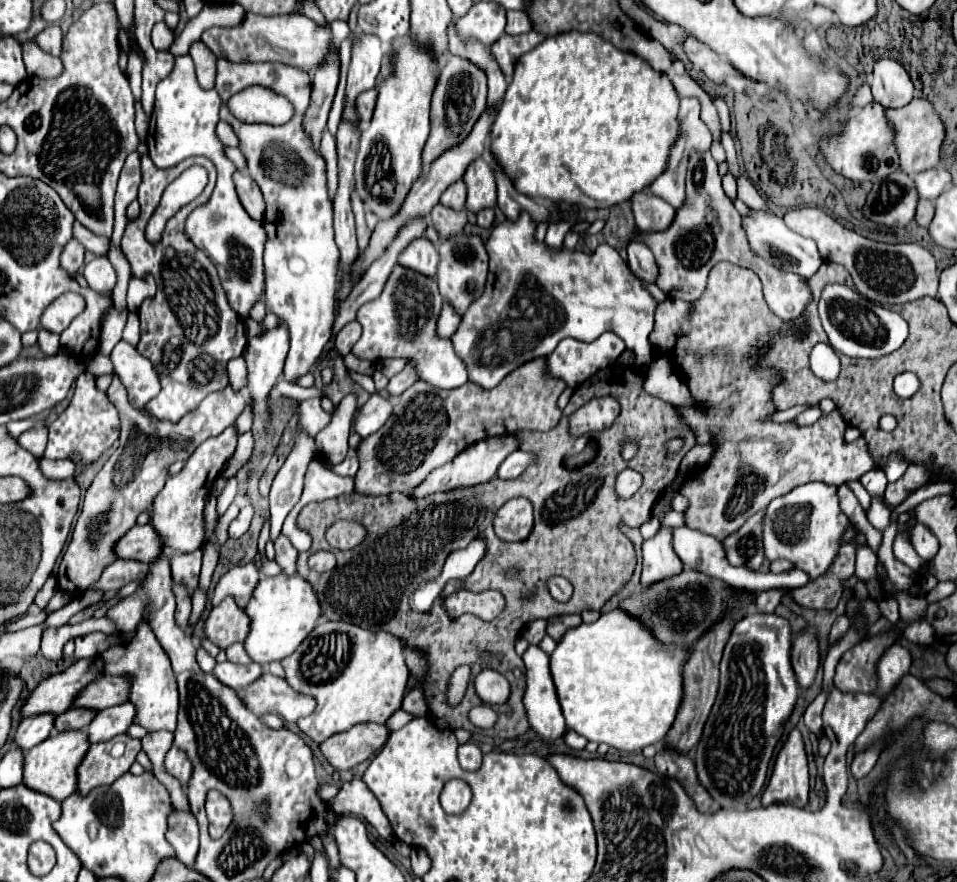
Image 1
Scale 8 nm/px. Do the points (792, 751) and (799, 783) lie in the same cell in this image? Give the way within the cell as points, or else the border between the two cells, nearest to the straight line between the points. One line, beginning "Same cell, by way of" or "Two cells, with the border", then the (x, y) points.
Same cell, by way of (801, 757)

